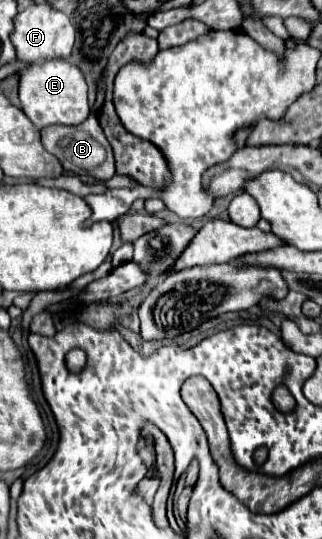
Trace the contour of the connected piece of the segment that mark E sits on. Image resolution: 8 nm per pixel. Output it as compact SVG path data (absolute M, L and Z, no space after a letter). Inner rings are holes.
M49 58L47 62L29 64L19 72L19 98L21 108L27 114L27 118L33 122L37 130L51 126L51 124L67 124L77 126L89 116L89 102L87 102L87 84L81 74L81 70L63 60L63 58Z

